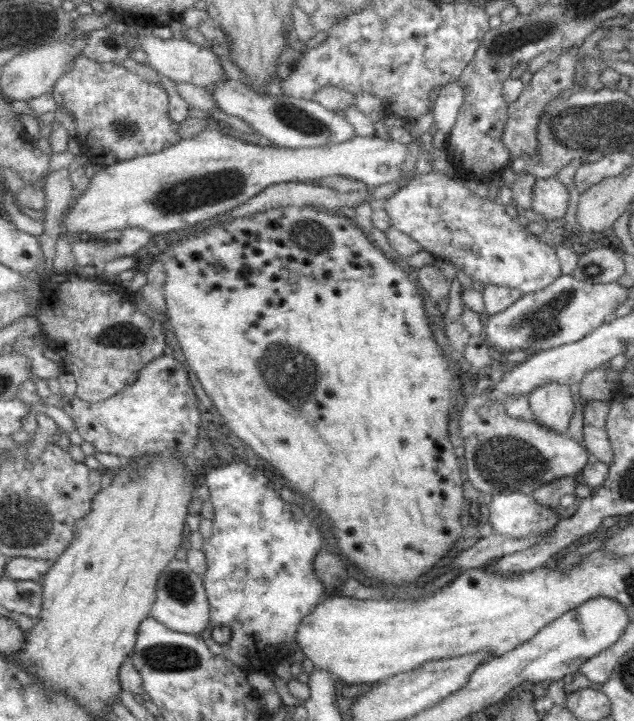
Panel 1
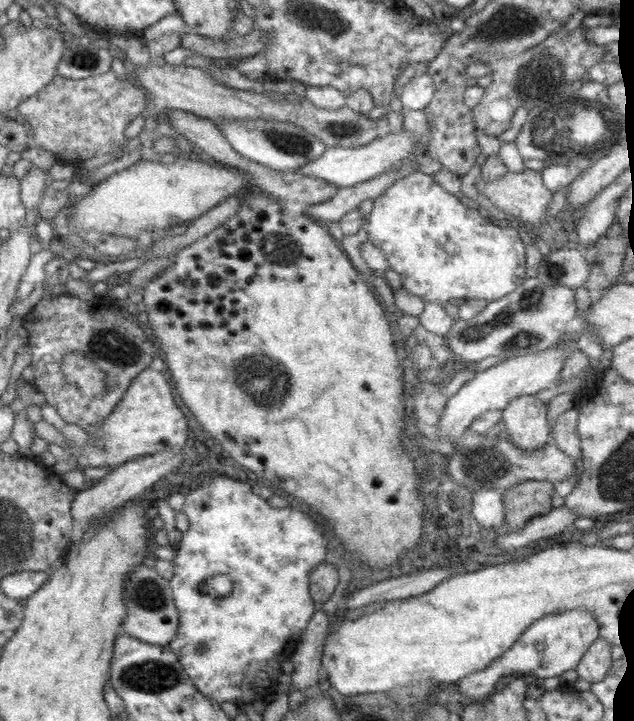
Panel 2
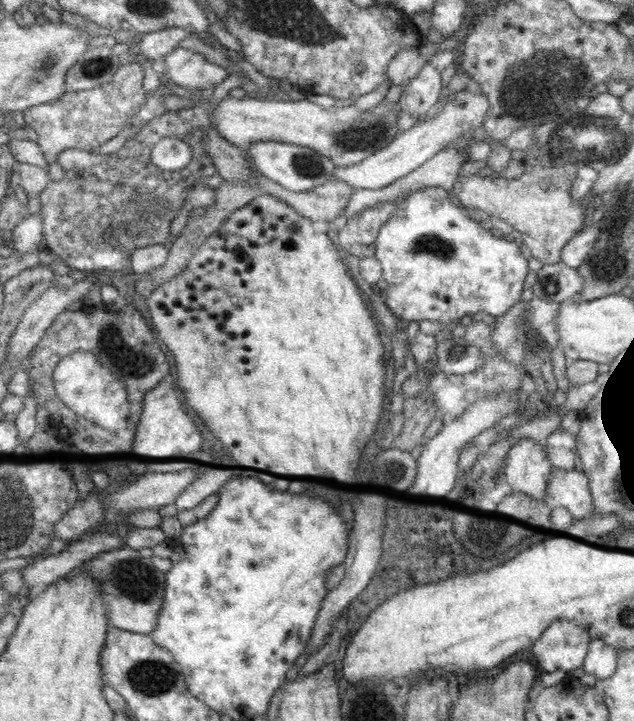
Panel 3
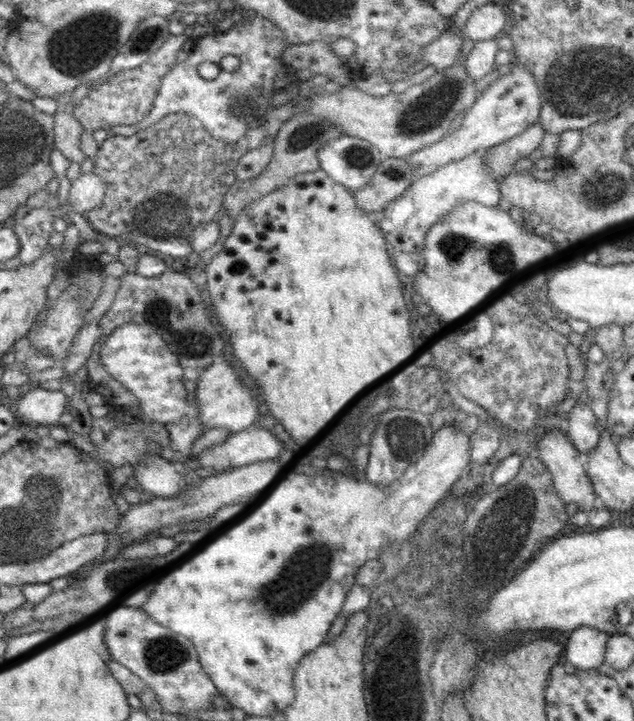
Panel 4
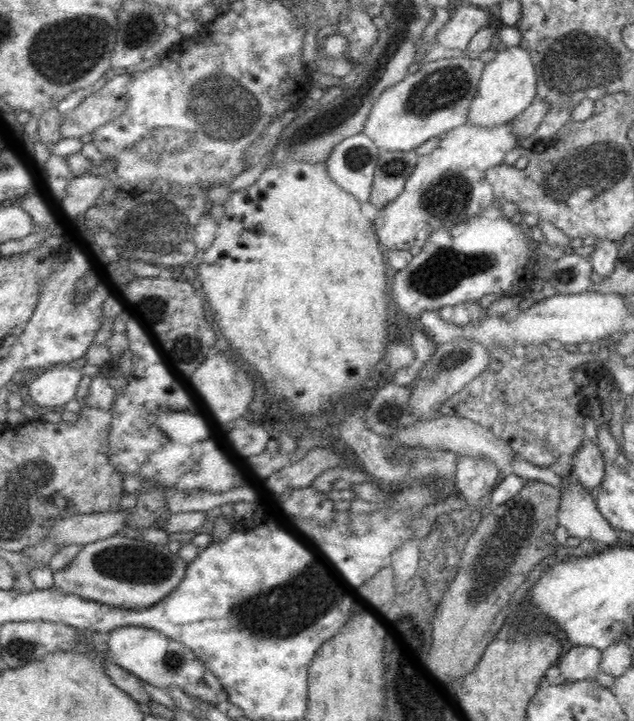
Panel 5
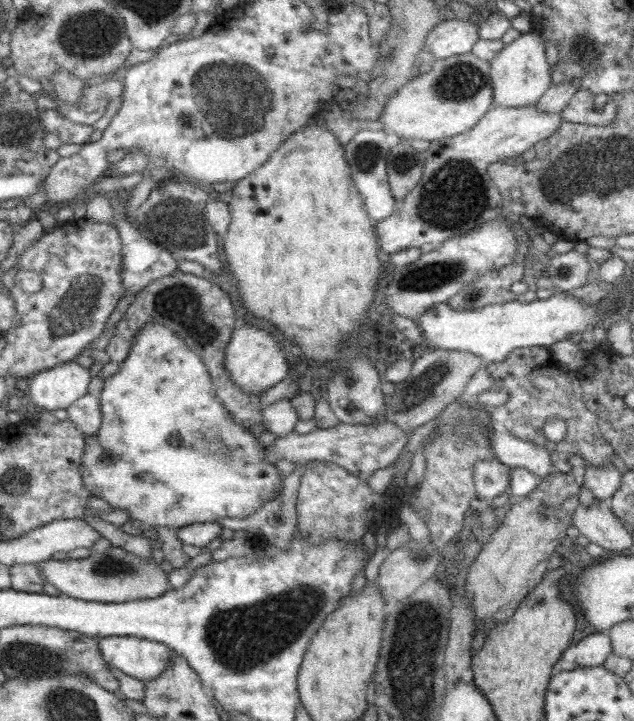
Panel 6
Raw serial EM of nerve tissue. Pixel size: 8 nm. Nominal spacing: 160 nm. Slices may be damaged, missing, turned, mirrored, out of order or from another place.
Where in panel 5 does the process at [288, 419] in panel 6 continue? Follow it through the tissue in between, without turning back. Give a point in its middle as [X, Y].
[247, 441]

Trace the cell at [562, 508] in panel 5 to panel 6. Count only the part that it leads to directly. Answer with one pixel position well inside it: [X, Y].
[596, 523]

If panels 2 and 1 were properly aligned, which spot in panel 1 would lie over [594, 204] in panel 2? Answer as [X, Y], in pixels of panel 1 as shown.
[629, 203]

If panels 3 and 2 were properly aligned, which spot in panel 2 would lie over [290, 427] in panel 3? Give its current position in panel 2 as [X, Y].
[292, 412]

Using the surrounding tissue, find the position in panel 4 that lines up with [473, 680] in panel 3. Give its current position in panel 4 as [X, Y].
[491, 674]

